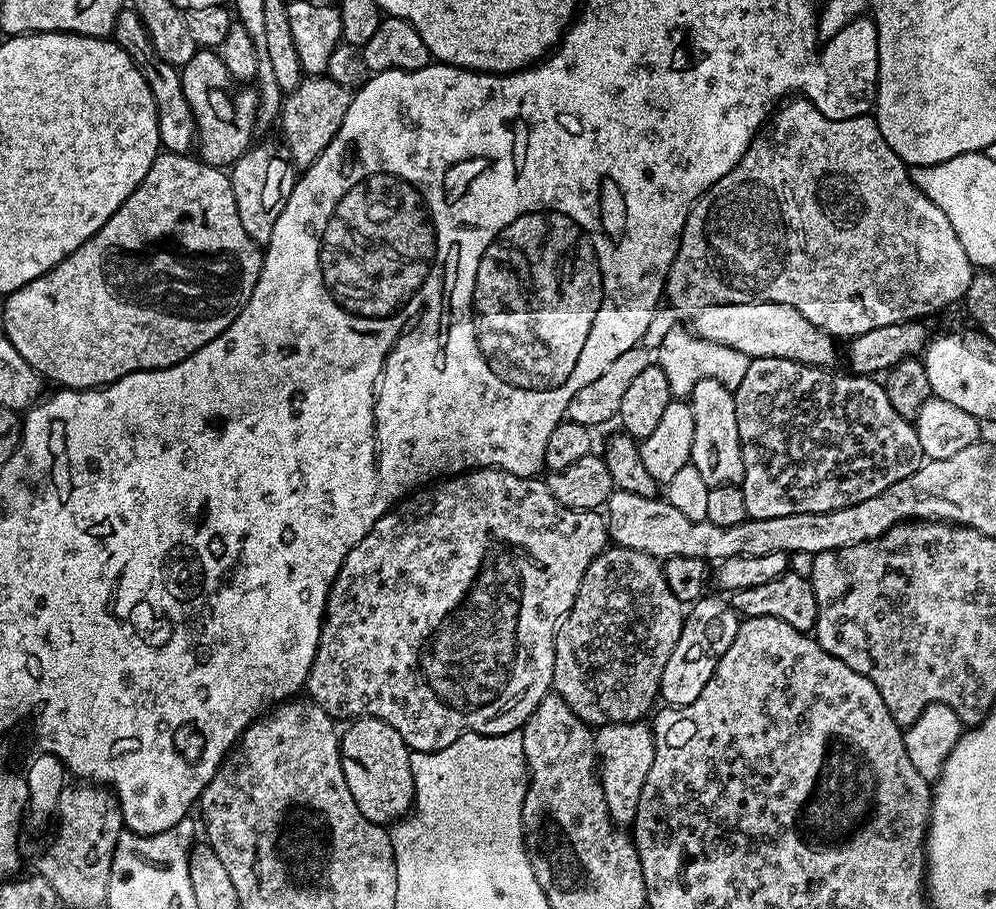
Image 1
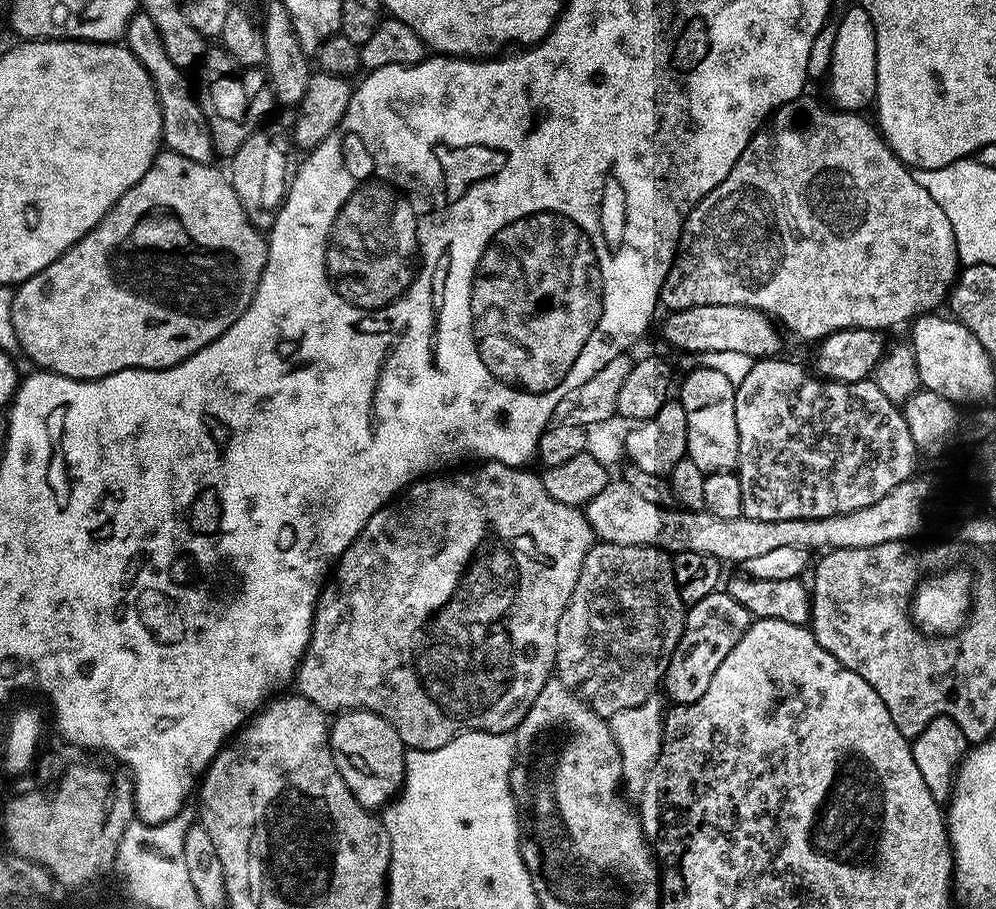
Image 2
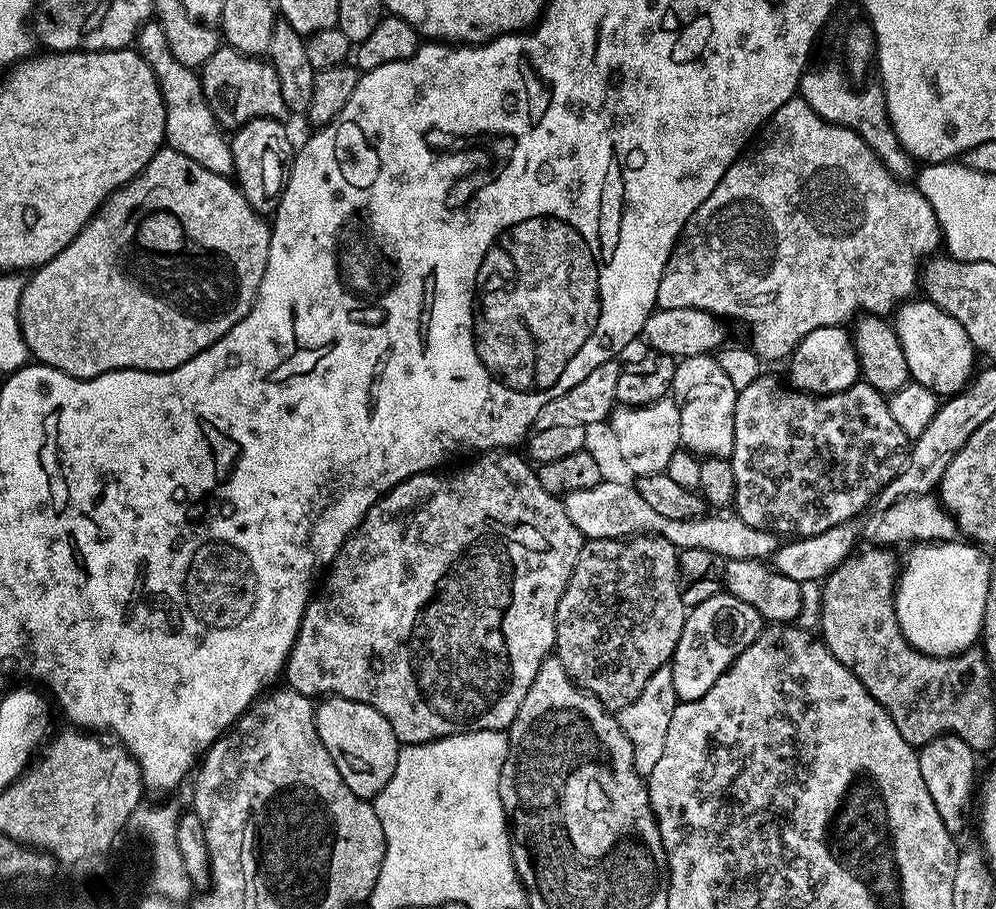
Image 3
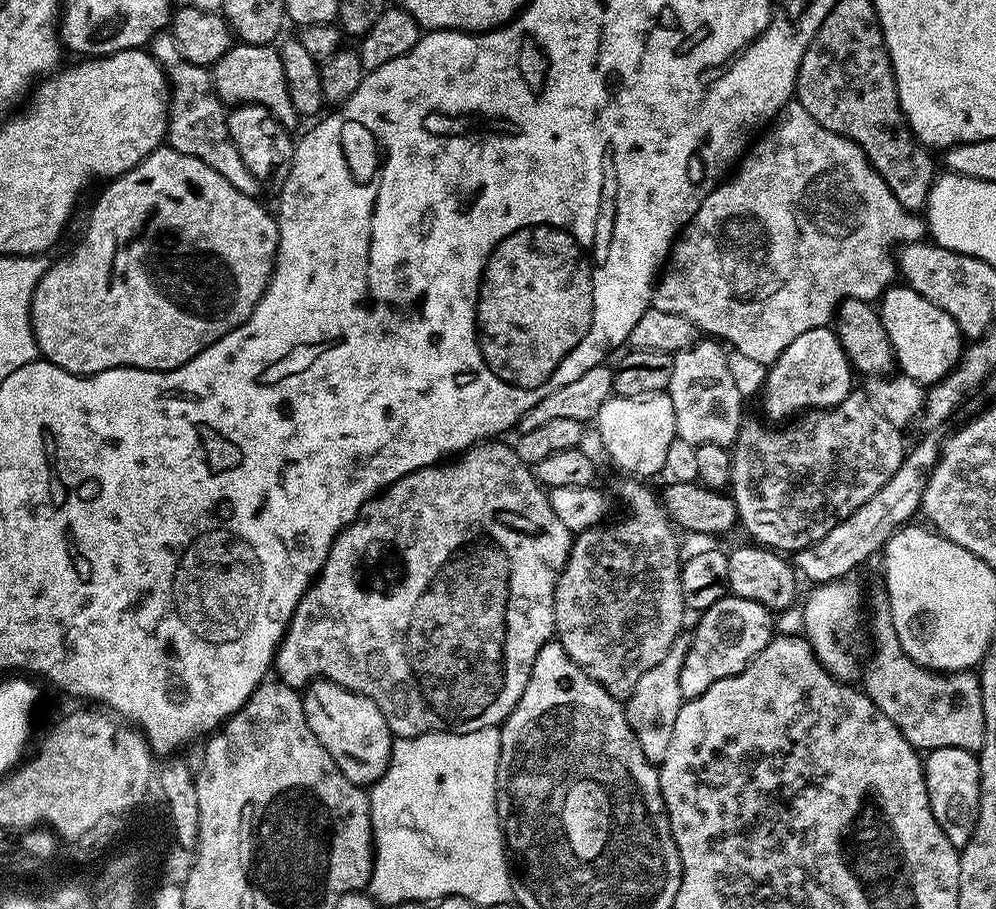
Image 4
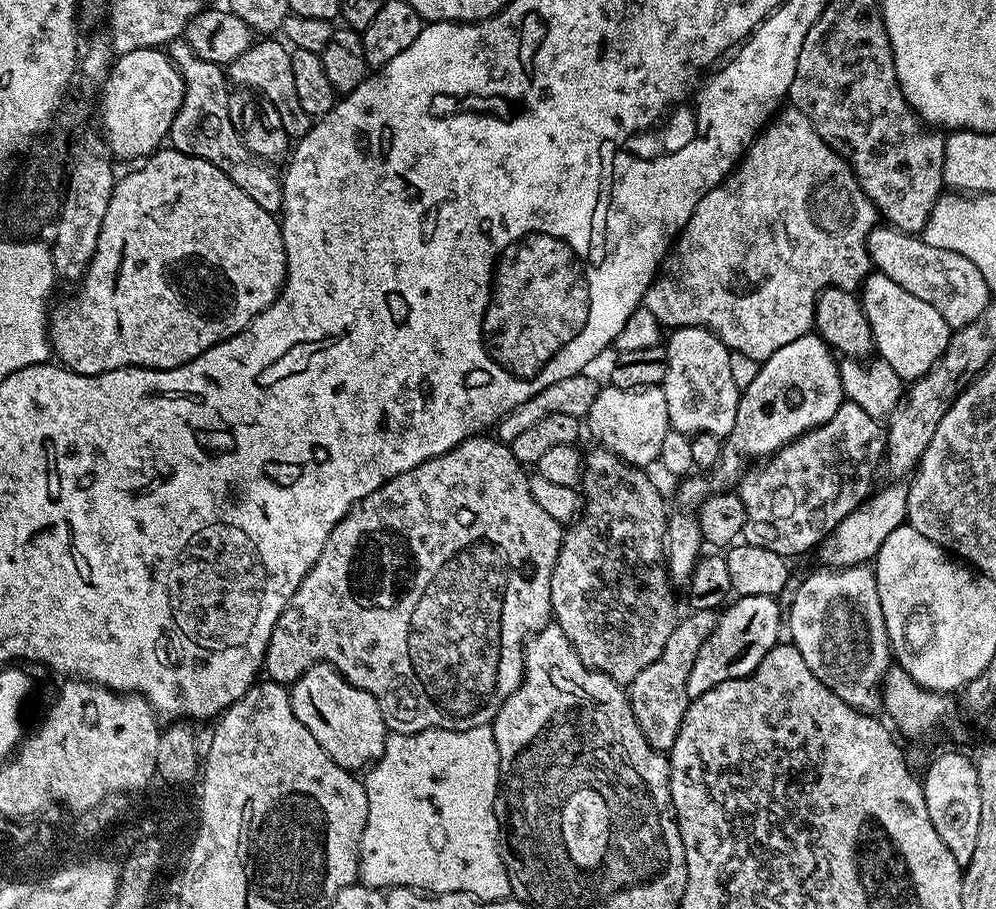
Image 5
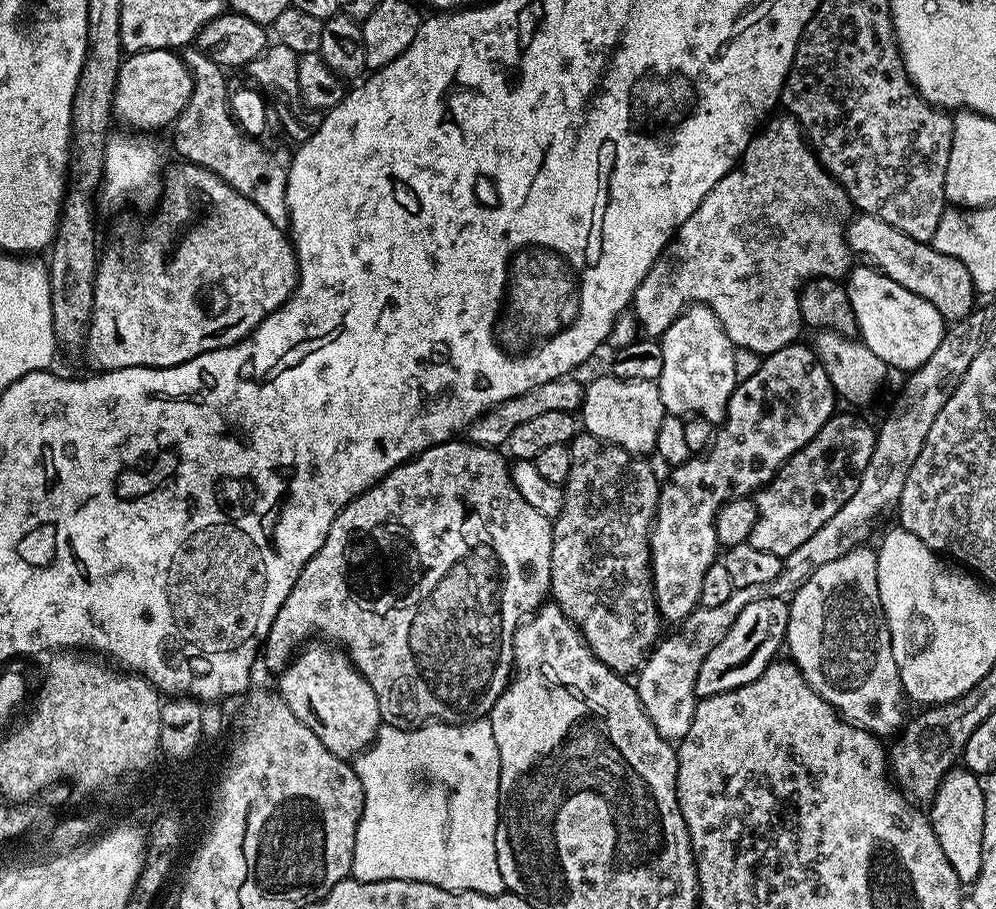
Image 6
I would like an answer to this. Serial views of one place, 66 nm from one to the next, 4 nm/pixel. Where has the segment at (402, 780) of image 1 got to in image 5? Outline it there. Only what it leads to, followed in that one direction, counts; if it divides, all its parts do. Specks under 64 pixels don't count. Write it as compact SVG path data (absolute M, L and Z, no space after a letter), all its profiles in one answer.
M323 662L310 666L310 670L303 672L295 684L291 685L290 695L294 718L298 718L298 722L302 722L306 730L310 730L310 734L314 734L318 746L322 746L322 750L326 750L326 754L330 754L330 758L334 758L338 766L342 766L347 772L355 773L360 770L356 768L367 769L379 760L384 752L384 742L390 735L388 727L384 725L382 710L378 702L374 702L374 698L366 694L366 690L358 690L358 686L341 676L334 666Z

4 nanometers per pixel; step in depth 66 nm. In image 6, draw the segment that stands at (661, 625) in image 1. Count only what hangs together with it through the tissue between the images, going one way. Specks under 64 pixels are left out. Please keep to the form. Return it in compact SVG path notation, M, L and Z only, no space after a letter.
M578 434L572 439L570 445L570 478L562 486L564 489L564 505L562 510L552 520L552 553L550 554L550 596L555 604L560 607L562 614L570 618L576 629L584 636L588 643L588 648L599 658L602 663L611 670L621 674L635 673L640 665L648 658L648 653L656 647L661 639L660 624L662 617L656 605L656 595L652 585L652 551L650 550L650 540L652 538L652 524L656 521L656 511L658 510L658 498L660 497L661 481L656 480L656 472L647 463L645 457L635 456L622 446L611 444L605 440L599 440L597 436Z

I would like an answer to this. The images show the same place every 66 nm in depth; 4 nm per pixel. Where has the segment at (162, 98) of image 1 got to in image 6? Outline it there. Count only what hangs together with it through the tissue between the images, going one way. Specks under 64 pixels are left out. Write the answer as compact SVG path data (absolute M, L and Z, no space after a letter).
M188 46L183 49L184 64L190 70L192 75L192 93L190 94L190 102L186 102L186 110L182 110L182 114L176 119L172 140L176 143L176 152L181 161L189 164L197 164L206 170L210 170L218 178L222 178L222 182L229 184L234 190L238 190L238 194L242 194L246 198L250 198L250 202L254 202L254 206L258 206L258 210L262 210L266 214L266 218L270 218L270 222L274 222L274 226L279 228L288 228L288 203L286 202L286 186L288 185L288 170L282 163L279 164L266 149L263 148L259 139L246 135L232 118L231 111L228 107L228 97L230 95L230 84L224 81L226 76L225 69L219 68L214 62L210 62L210 58L206 58L206 54L202 54L199 48Z

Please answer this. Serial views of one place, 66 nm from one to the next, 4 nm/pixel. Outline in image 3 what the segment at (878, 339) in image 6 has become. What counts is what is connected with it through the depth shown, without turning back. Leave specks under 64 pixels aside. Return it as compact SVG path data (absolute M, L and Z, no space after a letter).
M912 298L896 309L894 327L906 356L908 375L915 383L926 386L940 398L954 396L967 388L977 367L978 353L958 318L950 318L946 310L927 298Z

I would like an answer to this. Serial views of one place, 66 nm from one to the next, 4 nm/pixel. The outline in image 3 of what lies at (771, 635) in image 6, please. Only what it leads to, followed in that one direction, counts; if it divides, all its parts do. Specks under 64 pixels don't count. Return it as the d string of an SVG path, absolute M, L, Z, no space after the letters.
M719 594L694 606L685 615L682 638L678 638L678 646L670 661L677 701L702 698L702 694L706 694L706 690L722 678L738 654L759 638L765 627L766 621L760 617L758 610L742 602L742 598Z

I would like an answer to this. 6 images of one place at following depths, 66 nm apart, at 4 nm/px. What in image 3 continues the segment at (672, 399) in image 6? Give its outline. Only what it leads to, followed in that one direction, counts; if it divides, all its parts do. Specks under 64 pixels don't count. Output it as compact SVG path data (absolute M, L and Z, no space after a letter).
M715 355L686 356L677 363L671 395L679 401L682 418L680 443L687 451L700 458L706 456L731 457L734 450L734 406L737 391L734 382L730 382L726 370L722 370L720 361Z

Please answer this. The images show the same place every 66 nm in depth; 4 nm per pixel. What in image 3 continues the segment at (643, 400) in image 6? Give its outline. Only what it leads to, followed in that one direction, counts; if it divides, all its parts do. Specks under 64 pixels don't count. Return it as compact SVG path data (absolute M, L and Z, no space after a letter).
M665 398L650 402L641 408L617 407L610 417L612 436L616 439L616 452L620 460L633 472L633 477L649 476L655 472L667 472L670 458L681 451L680 405L675 399Z

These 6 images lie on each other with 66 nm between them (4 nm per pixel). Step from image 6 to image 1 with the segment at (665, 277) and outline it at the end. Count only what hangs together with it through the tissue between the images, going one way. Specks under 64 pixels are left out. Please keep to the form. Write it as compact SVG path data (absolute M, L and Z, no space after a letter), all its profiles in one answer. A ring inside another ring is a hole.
M789 99L771 117L770 123L757 132L746 154L732 167L730 174L726 174L709 192L705 192L690 210L680 235L678 254L664 284L667 303L687 314L695 313L698 308L719 304L785 304L798 310L806 322L814 322L816 328L829 332L834 338L851 338L866 334L866 330L878 330L878 326L894 326L898 322L915 320L920 312L940 312L950 307L955 300L963 301L968 295L968 282L974 266L966 258L966 250L962 250L962 242L958 242L958 234L954 234L950 218L946 218L946 214L942 214L942 210L938 210L938 206L934 206L934 202L930 202L930 198L926 198L926 194L914 186L909 165L900 160L890 146L886 146L886 138L882 138L882 130L878 130L875 119L867 115L831 121L820 114L808 99L797 99ZM916 272L924 272L917 284ZM916 308L920 312L916 312Z

